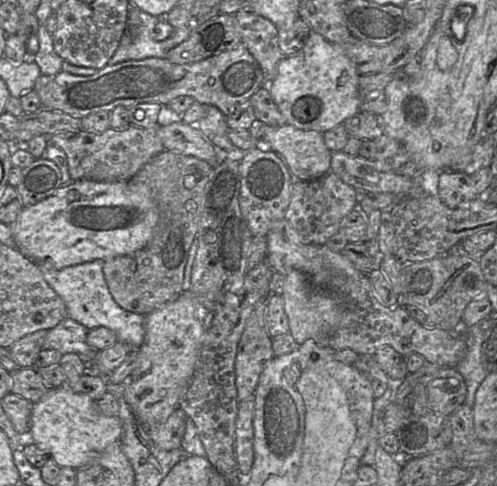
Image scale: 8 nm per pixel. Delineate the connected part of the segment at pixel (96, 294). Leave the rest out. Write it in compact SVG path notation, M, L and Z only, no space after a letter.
M96 259L61 270L55 269L46 262L36 262L36 264L44 280L64 301L69 318L89 330L96 327L106 327L116 334L118 341L129 344L132 350L139 349L145 337L145 316L124 310L115 302L103 274L104 261Z

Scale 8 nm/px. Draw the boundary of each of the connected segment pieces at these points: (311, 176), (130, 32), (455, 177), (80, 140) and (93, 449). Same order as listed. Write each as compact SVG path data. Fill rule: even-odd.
M256 120L249 129L260 145L277 153L285 162L295 180L313 181L331 172L332 151L327 147L323 133L316 130L304 130L289 123L269 126Z
M129 1L127 27L108 64L114 65L127 60L142 60L151 57L165 58L171 49L188 39L192 25L174 28L167 39L154 41L151 33L159 19L133 6Z
M442 170L437 177L438 197L449 208L458 208L478 198L471 186L470 175L461 171Z
M130 125L125 129L108 128L102 133L83 130L60 131L49 136L48 142L66 154L69 175L73 181L128 181L152 157L164 151L163 143L158 136L158 126L140 128Z
M66 385L51 388L33 404L29 439L61 468L83 467L110 444L120 441L121 435L118 416L104 415L88 395L76 393Z

